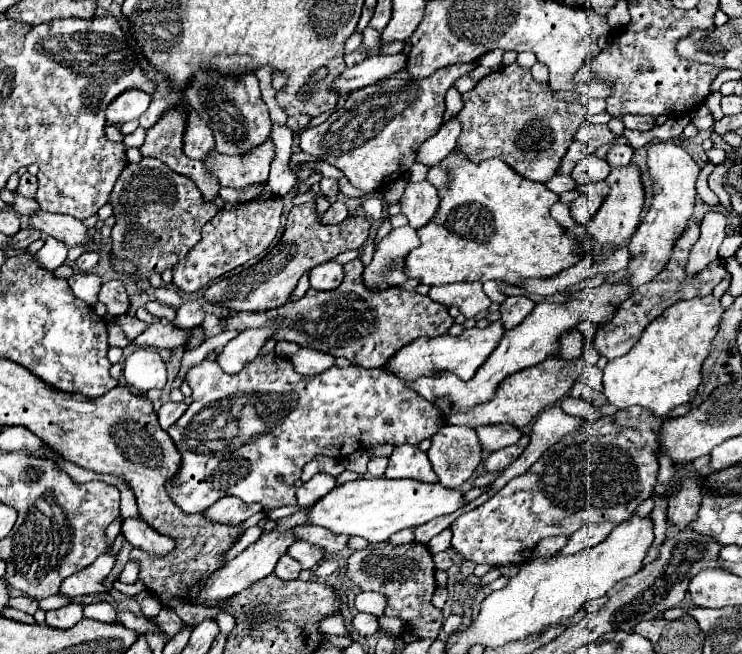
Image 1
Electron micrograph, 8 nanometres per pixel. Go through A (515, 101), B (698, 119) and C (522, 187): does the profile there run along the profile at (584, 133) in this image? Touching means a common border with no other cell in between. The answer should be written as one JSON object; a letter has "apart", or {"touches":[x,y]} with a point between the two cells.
{"A":{"touches":[578,129]},"B":"apart","C":"apart"}

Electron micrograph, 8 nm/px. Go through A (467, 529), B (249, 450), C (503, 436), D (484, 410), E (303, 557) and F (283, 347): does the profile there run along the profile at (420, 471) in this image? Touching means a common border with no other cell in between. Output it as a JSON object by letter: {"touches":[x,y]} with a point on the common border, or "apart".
{"A":"apart","B":{"touches":[408,444]},"C":"apart","D":"apart","E":"apart","F":"apart"}

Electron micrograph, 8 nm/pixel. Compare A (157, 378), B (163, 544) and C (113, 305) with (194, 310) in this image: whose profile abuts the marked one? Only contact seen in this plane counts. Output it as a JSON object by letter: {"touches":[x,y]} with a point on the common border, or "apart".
{"A":"apart","B":"apart","C":"apart"}

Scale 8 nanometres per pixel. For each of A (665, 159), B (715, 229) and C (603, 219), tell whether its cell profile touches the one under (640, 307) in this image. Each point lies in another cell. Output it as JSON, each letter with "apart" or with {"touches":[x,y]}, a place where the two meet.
{"A":{"touches":[665,264]},"B":{"touches":[689,254]},"C":"apart"}

